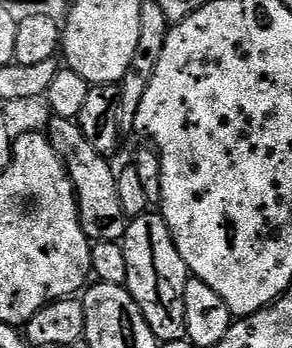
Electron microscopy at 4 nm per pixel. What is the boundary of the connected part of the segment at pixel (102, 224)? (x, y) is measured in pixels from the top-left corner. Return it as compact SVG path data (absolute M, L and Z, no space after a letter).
M53 119L51 123L46 128L46 135L58 158L62 158L62 162L68 167L72 185L76 188L76 205L80 211L82 230L89 240L98 244L123 241L130 218L122 210L122 202L118 202L117 173L114 168L112 172L108 165L109 157L96 152L94 146L86 142L76 120Z

